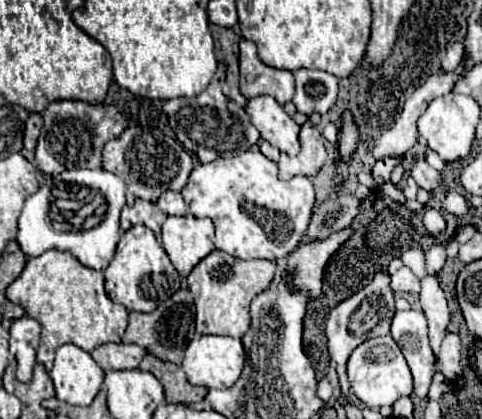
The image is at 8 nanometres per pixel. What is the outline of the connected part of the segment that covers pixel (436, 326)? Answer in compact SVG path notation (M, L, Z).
M426 276L422 280L422 290L418 294L418 302L428 318L428 337L430 348L438 352L440 342L444 340L447 333L448 322L450 322L450 310L446 304L446 296L434 276Z

